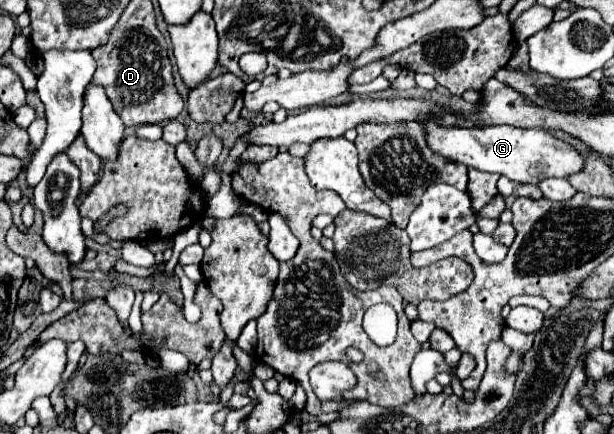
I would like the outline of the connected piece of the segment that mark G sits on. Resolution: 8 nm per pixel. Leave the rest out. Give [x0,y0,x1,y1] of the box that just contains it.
[422,122,584,184]

